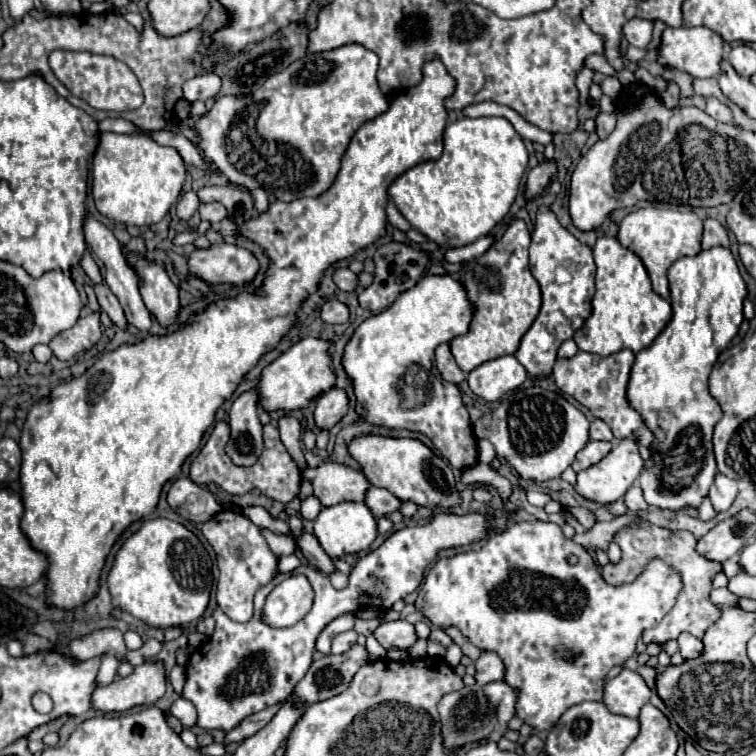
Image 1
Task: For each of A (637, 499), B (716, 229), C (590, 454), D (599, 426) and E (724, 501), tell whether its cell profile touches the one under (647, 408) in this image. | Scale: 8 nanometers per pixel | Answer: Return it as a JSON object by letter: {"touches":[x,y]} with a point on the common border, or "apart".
{"A":{"touches":[643,495]},"B":{"touches":[715,247]},"C":"apart","D":"apart","E":{"touches":[712,484]}}

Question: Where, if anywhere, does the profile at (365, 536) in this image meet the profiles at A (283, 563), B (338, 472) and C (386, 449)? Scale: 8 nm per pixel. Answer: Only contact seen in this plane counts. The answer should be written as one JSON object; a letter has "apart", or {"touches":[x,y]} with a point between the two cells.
{"A":"apart","B":{"touches":[342,501]},"C":"apart"}

